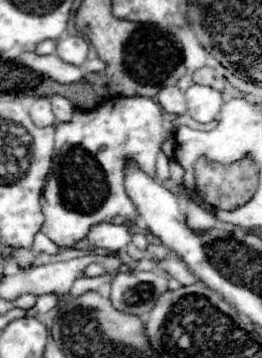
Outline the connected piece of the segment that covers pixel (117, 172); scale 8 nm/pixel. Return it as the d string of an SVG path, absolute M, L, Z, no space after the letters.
M113 96L93 110L75 108L71 122L55 126L53 166L41 198L45 214L41 232L57 246L75 246L97 222L121 216L135 224L139 214L125 192L123 174L127 162L135 162L139 170L155 176L155 158L163 140L163 110L151 98Z

